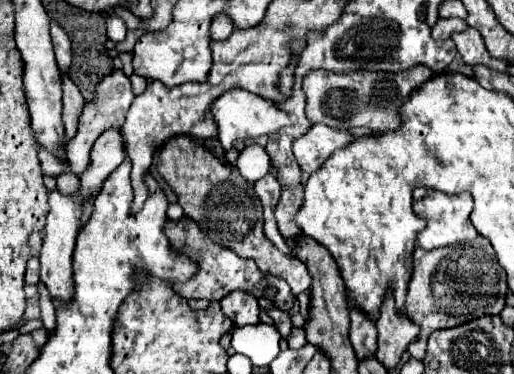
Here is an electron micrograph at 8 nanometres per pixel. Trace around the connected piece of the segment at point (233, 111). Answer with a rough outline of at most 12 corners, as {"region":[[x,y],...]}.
{"region":[[240,88],[212,104],[224,150],[296,124]]}

